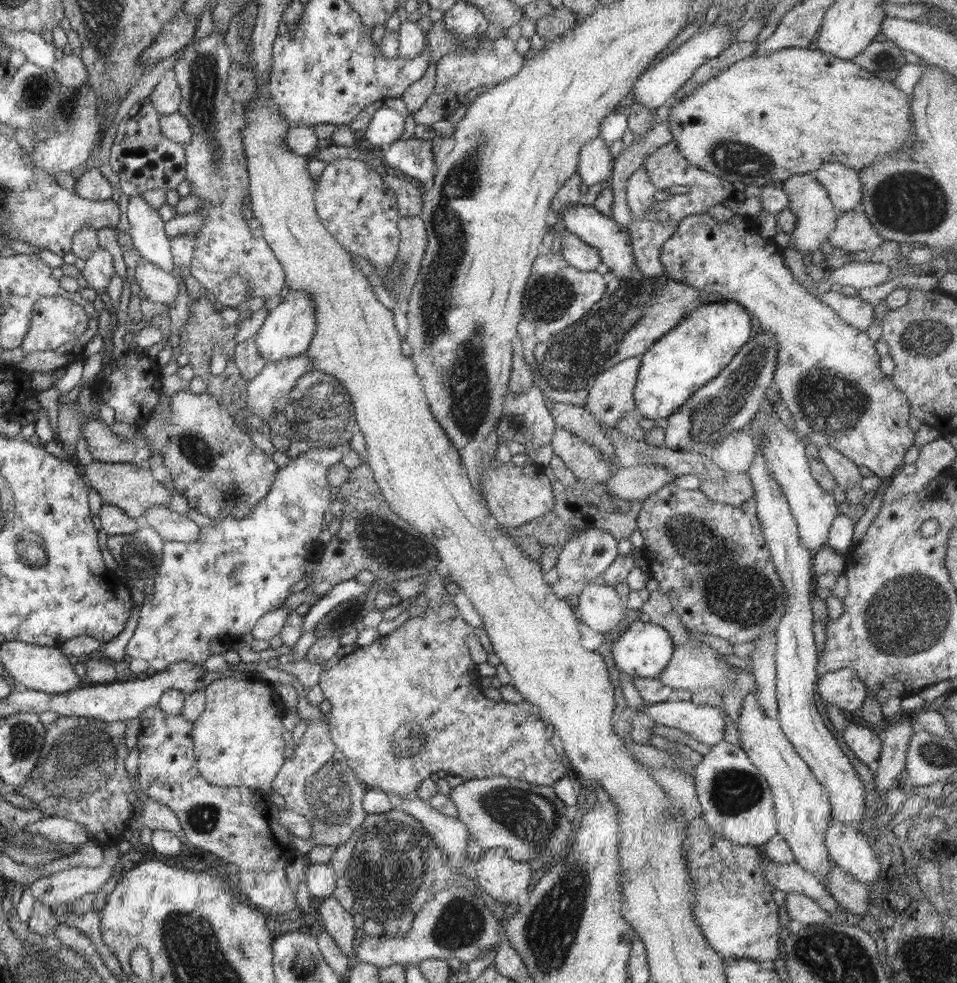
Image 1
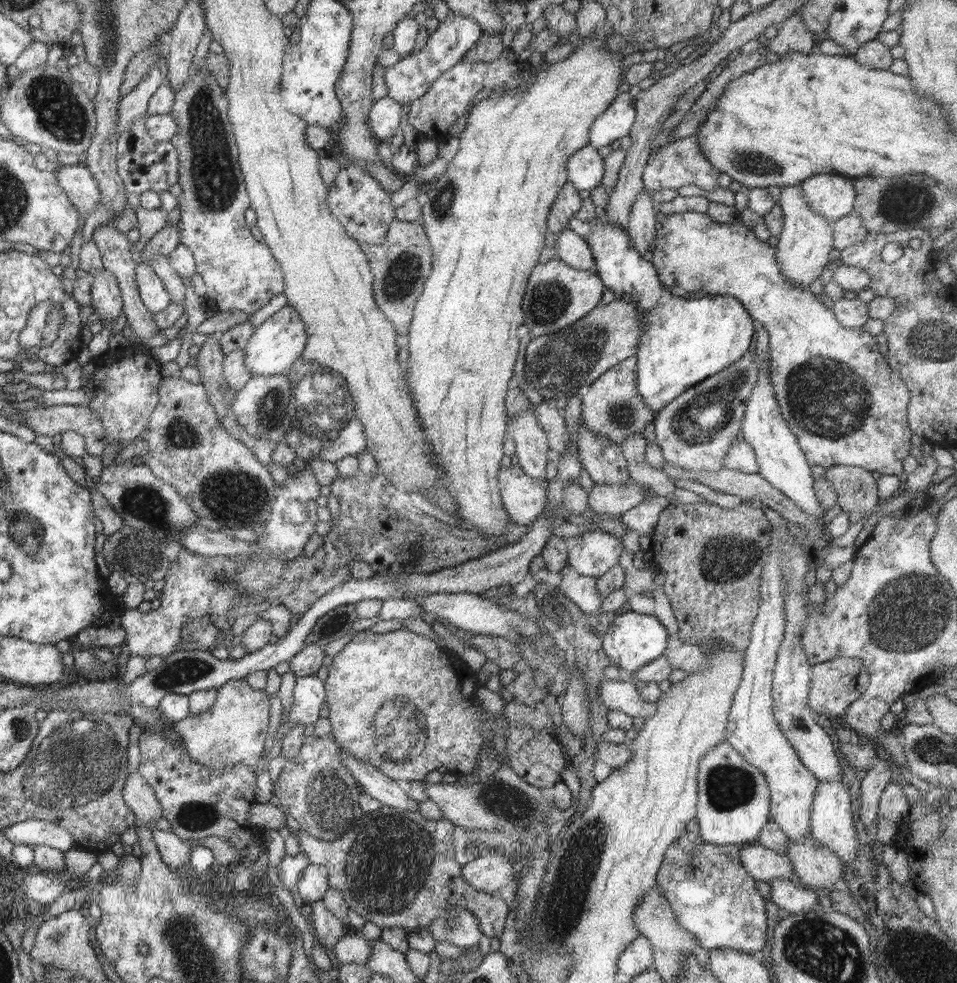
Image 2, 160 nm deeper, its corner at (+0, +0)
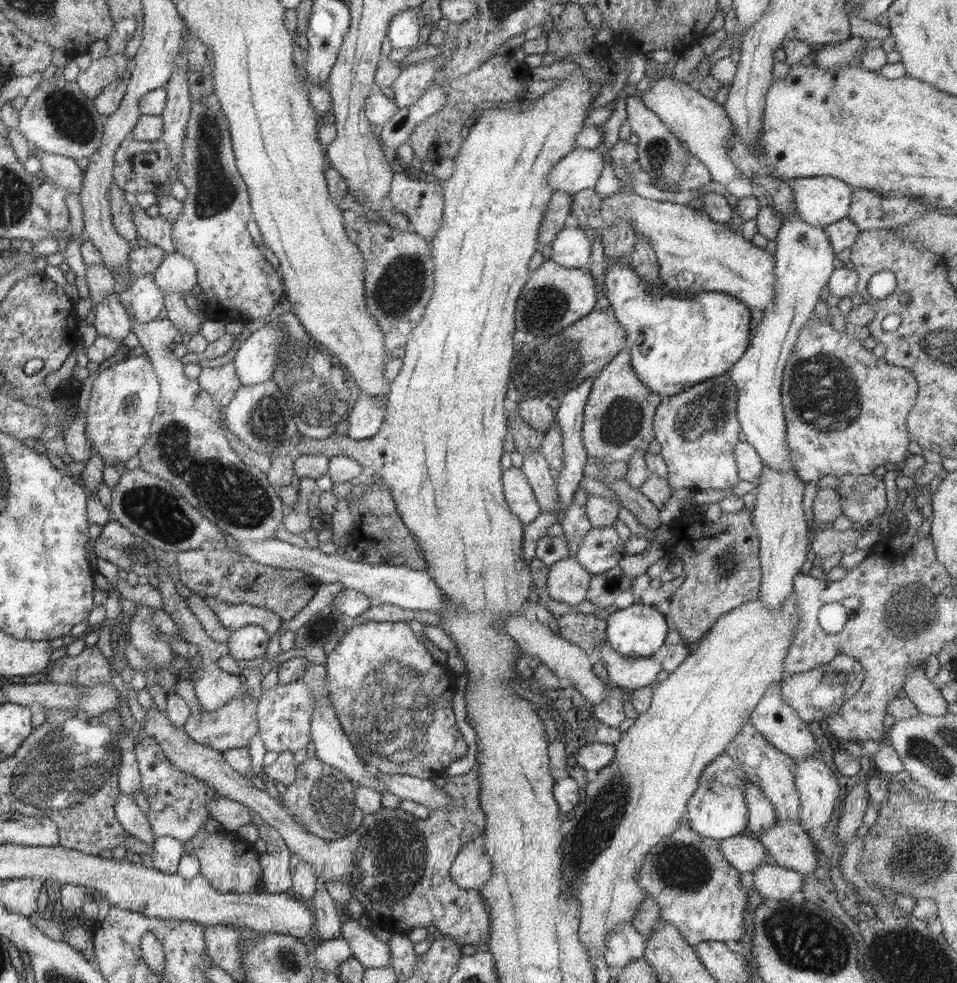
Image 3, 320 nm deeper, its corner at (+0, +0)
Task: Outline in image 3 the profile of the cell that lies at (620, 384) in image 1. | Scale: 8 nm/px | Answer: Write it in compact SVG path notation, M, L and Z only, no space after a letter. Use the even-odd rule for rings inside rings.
M625 348L622 349L595 376L584 408L582 439L589 460L600 460L608 464L630 462L637 451L646 455L650 443L655 440L653 420L661 397L636 376L631 356Z

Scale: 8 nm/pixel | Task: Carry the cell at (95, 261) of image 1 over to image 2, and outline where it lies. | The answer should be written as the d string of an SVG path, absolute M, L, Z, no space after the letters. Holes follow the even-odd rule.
M103 268L90 280L92 281L92 308L100 315L100 318L116 322L123 310L123 298L117 278L114 278L107 268Z

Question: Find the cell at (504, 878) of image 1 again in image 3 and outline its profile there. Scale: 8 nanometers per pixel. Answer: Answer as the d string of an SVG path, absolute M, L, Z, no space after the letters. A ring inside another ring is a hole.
M475 840L462 846L450 867L452 880L464 890L480 890L490 878L493 864L482 844Z

